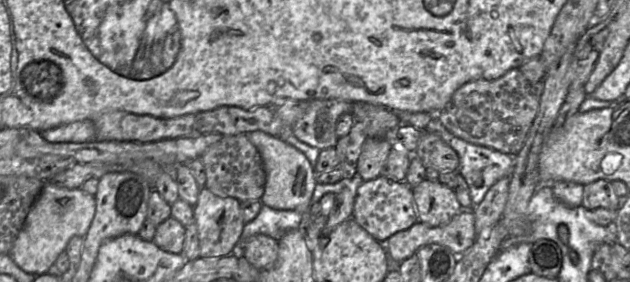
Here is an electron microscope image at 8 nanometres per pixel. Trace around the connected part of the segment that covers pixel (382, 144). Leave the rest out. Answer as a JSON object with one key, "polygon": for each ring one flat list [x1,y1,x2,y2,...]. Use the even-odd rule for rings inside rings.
{"polygon":[[368,137,357,161,358,181,368,181,381,175,391,150,391,142,386,138]]}

